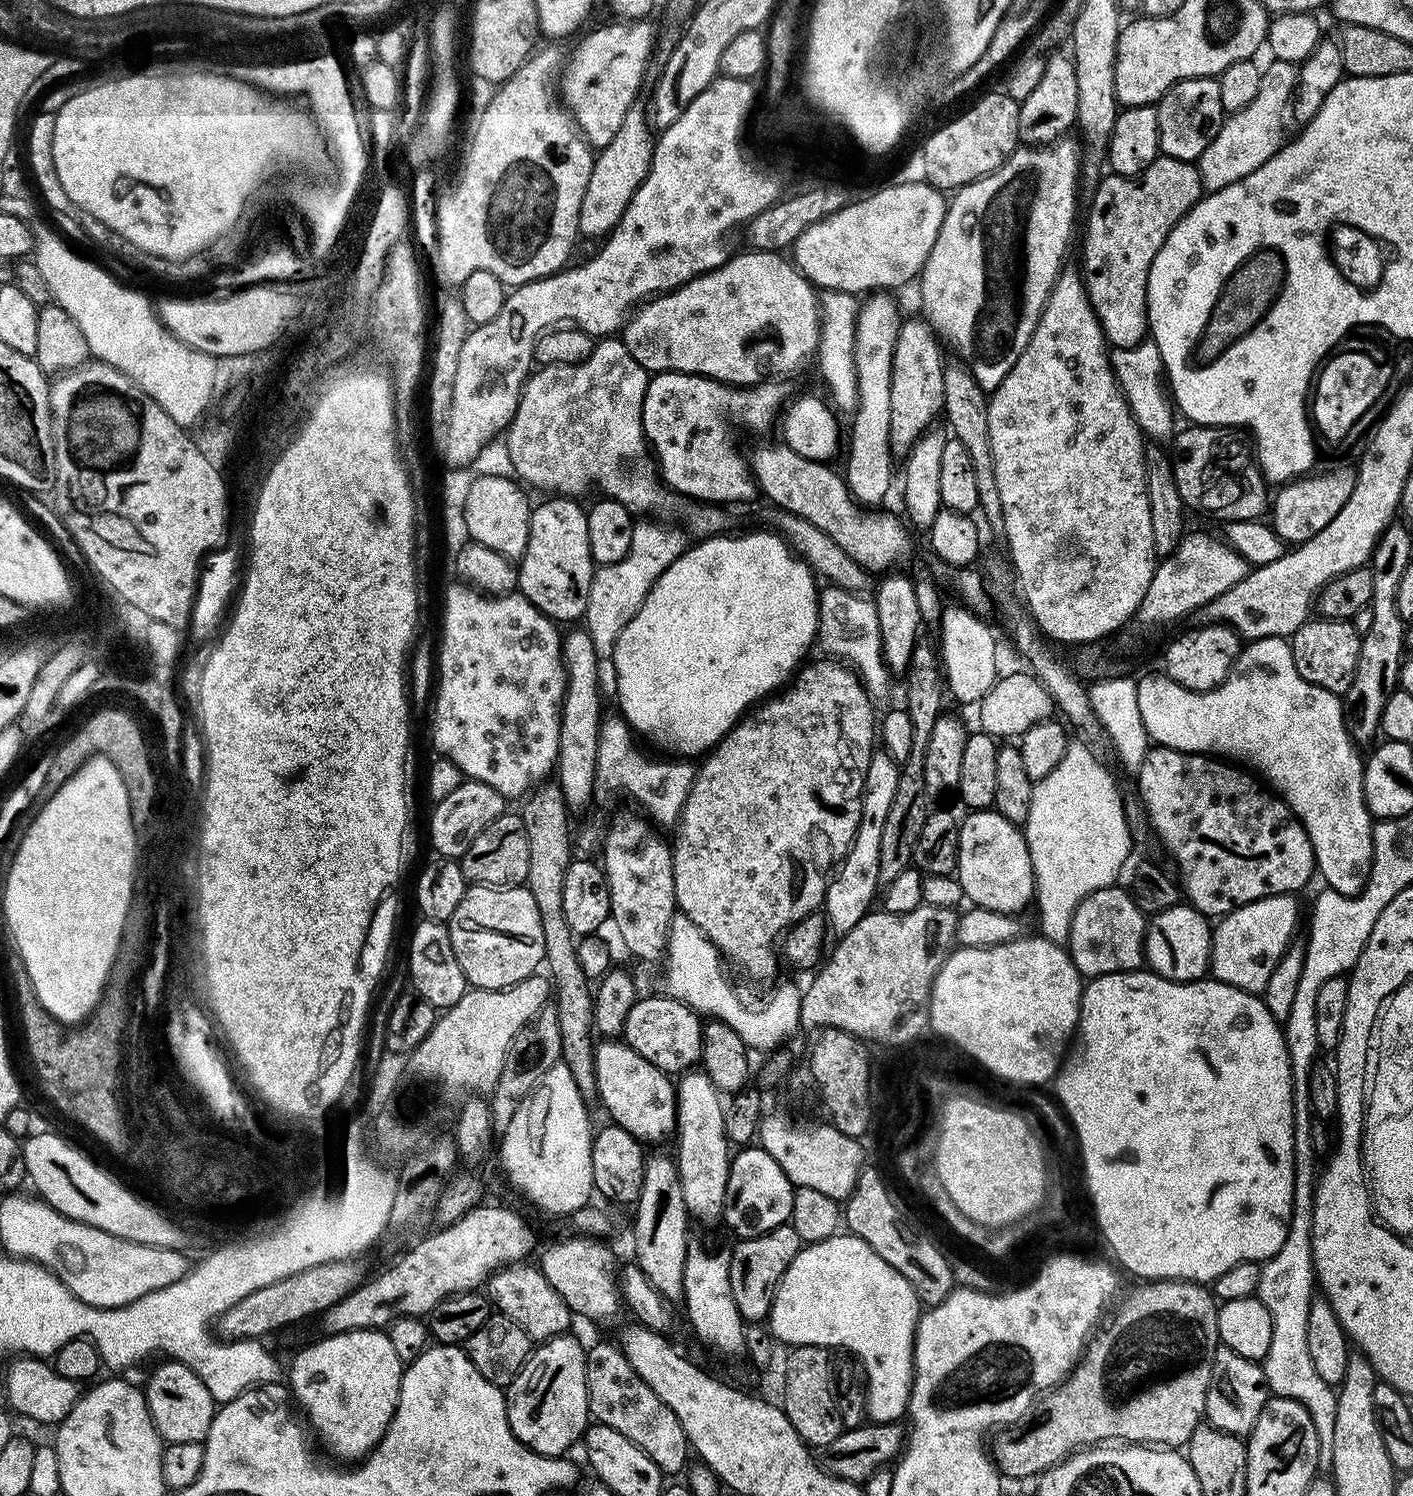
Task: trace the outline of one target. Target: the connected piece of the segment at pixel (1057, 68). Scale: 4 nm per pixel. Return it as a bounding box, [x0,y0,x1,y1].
[1018,54,1078,146]

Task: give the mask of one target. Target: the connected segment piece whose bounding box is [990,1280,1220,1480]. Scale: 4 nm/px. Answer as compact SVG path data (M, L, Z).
M1153 1280L1151 1282L1140 1282L1137 1285L1137 1288L1121 1302L1120 1309L1113 1314L1112 1324L1106 1325L1107 1323L1105 1323L1089 1339L1083 1356L1080 1357L1080 1361L1076 1364L1076 1369L1062 1383L1056 1385L1051 1392L1043 1397L1044 1417L1041 1418L1040 1424L1026 1429L1021 1436L1011 1436L1008 1433L1011 1431L1008 1430L1001 1431L1004 1433L993 1444L991 1441L990 1455L996 1461L996 1467L1000 1469L1005 1477L1013 1476L1016 1480L1024 1480L1027 1476L1039 1477L1041 1474L1050 1471L1055 1464L1063 1464L1073 1452L1087 1449L1089 1446L1100 1446L1105 1442L1147 1444L1149 1446L1176 1450L1181 1446L1187 1445L1191 1435L1202 1424L1202 1421L1205 1419L1204 1407L1206 1406L1206 1394L1210 1386L1210 1378L1212 1377L1214 1354L1220 1344L1218 1318L1216 1317L1218 1300L1205 1285L1191 1284L1188 1280Z

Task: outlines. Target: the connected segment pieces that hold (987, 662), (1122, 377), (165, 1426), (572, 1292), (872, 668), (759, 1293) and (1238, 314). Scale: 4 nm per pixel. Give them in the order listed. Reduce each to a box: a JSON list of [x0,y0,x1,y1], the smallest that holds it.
[[938,605,998,703],[1110,338,1176,444],[142,1362,217,1445],[538,1234,622,1320],[818,586,890,698],[730,1223,802,1322],[1194,250,1284,362]]

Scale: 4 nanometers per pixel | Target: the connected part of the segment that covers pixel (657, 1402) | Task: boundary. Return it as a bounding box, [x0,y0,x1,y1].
[586,1343,690,1477]

